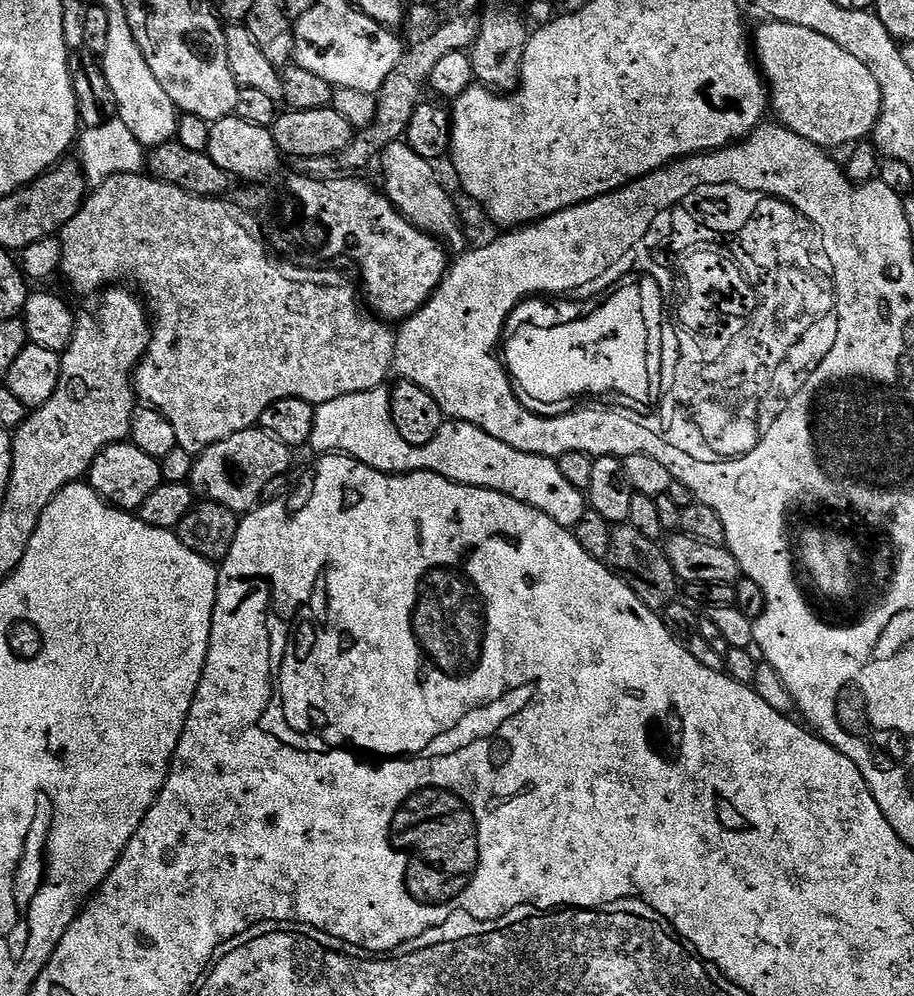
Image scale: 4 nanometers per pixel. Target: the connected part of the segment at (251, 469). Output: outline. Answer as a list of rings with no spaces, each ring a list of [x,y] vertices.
[[[253,426],[222,442],[214,442],[205,452],[199,453],[192,464],[190,487],[193,493],[226,506],[231,512],[244,514],[261,503],[264,491],[279,476],[284,476],[292,468],[293,449],[287,448],[274,434],[264,428]]]

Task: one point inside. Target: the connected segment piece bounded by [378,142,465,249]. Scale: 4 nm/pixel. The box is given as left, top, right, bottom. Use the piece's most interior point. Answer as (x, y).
(411, 184)

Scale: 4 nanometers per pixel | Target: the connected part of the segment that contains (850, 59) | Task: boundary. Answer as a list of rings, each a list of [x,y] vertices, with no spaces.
[[[765,19],[763,23],[764,25],[757,30],[756,36],[754,32],[754,59],[767,83],[770,93],[770,108],[774,116],[775,112],[777,116],[775,116],[775,119],[783,127],[789,128],[794,134],[814,142],[818,147],[825,150],[840,148],[843,144],[856,146],[861,142],[867,141],[873,135],[876,120],[880,117],[884,102],[882,90],[878,86],[878,78],[874,78],[874,74],[870,74],[870,70],[866,70],[866,66],[862,66],[862,62],[858,62],[858,58],[854,58],[854,54],[849,54],[847,50],[842,50],[842,46],[838,46],[838,42],[830,42],[830,38],[826,38],[826,34],[818,34],[818,30],[806,30],[806,26],[794,26],[790,22],[782,22],[781,20]]]

